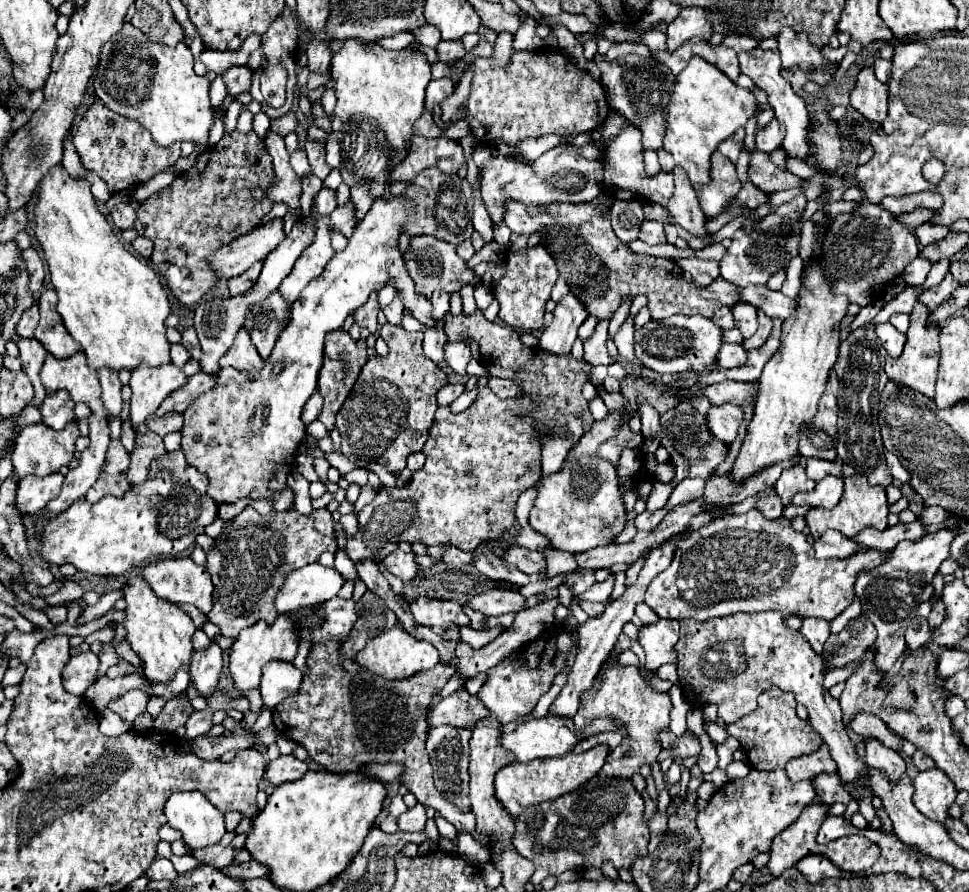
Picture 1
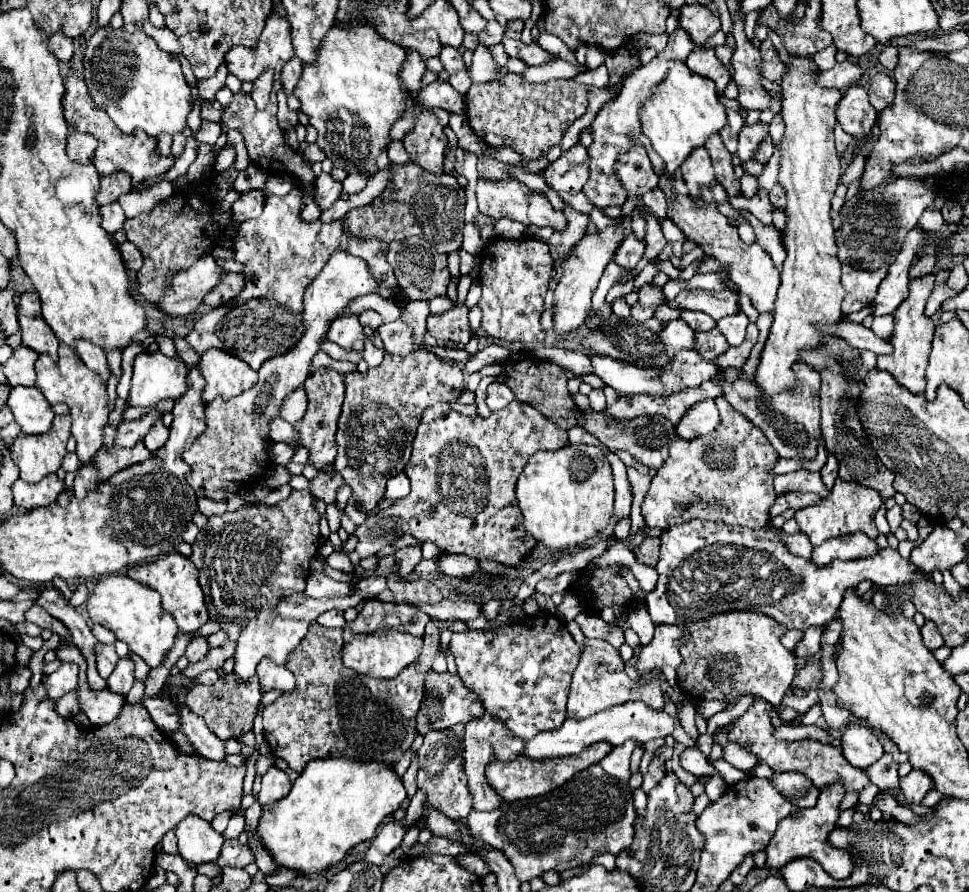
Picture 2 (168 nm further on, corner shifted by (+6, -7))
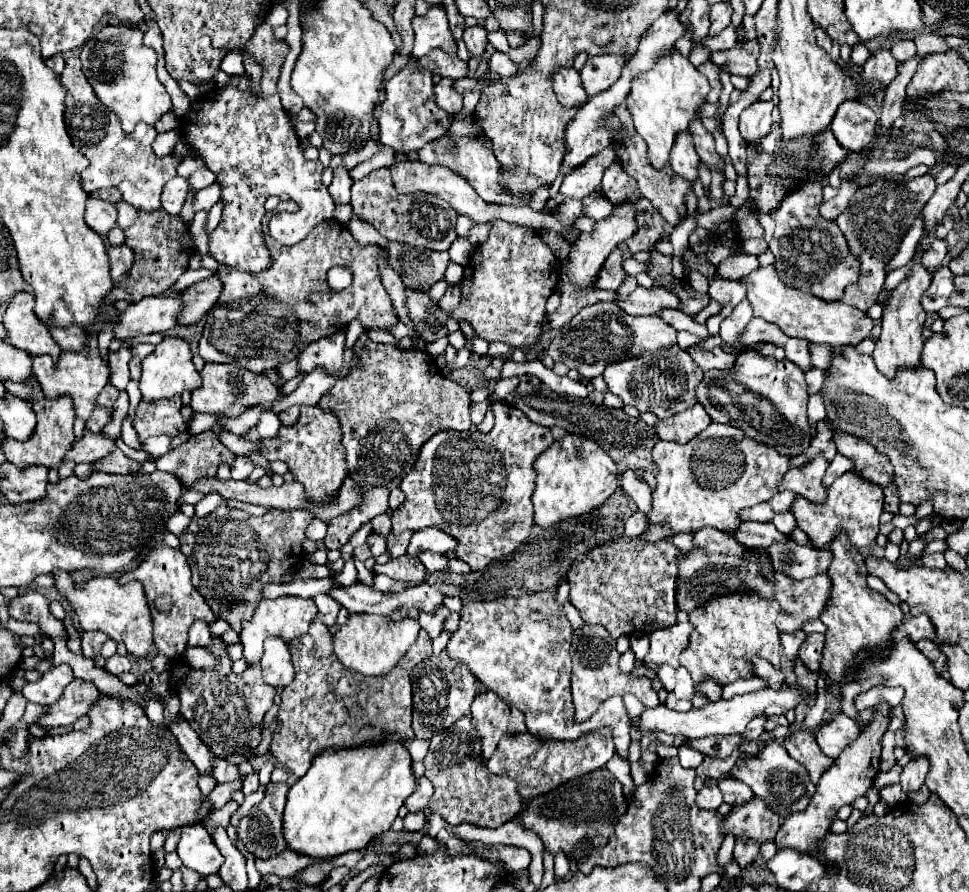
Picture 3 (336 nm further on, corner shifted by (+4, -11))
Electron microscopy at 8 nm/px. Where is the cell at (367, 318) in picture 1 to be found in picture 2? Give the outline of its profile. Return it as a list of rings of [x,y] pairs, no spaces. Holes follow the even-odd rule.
[[[350,314],[350,316],[342,316],[342,318],[334,320],[330,326],[330,332],[328,332],[328,340],[336,342],[344,350],[362,352],[366,338],[362,332],[362,324],[358,322],[358,314]]]

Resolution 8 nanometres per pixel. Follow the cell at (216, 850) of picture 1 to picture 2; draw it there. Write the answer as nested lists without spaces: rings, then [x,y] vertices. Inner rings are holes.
[[[226,840],[220,858],[216,860],[216,864],[220,868],[224,866],[232,866],[232,868],[244,868],[246,864],[254,862],[254,854],[248,848],[248,844],[240,844],[238,840]]]

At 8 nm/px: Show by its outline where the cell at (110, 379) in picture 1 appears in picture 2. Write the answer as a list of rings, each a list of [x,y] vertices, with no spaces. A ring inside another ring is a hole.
[[[78,340],[78,342],[76,342],[76,350],[78,350],[82,362],[84,362],[92,372],[96,372],[96,374],[102,378],[102,382],[106,384],[108,378],[110,378],[110,374],[112,374],[110,368],[108,368],[106,352],[104,352],[102,348],[86,342],[86,340]]]

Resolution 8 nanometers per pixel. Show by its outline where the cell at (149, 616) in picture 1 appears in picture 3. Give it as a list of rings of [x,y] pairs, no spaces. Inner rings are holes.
[[[52,572],[52,576],[54,586],[70,602],[72,612],[78,616],[82,630],[100,630],[114,642],[124,642],[128,654],[136,658],[146,658],[152,652],[152,618],[140,582],[132,580],[128,584],[118,584],[110,576],[96,576],[84,584],[76,584],[68,572]]]

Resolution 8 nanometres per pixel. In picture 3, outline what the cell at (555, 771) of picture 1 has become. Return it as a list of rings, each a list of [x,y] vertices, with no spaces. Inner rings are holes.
[[[602,726],[592,732],[584,734],[580,740],[548,740],[548,744],[540,744],[540,740],[536,740],[536,736],[530,732],[506,736],[490,756],[488,770],[492,774],[506,774],[514,778],[524,800],[546,794],[576,776],[584,776],[596,768],[602,768],[614,756],[614,748],[608,748],[608,728]],[[592,732],[600,732],[600,736],[592,736]]]

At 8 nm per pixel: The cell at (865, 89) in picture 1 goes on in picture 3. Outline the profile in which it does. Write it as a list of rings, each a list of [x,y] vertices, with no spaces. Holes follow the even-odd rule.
[[[858,100],[844,102],[832,120],[830,130],[842,148],[860,152],[864,150],[876,136],[876,112]]]

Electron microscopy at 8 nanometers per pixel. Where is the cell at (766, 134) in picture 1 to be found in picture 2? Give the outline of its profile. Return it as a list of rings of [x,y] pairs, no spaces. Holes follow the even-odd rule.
[[[758,122],[754,126],[742,126],[738,152],[736,152],[736,156],[742,162],[748,162],[748,160],[754,158],[754,154],[760,148],[762,140],[768,136],[768,128],[770,128],[770,124],[762,124],[762,122]]]

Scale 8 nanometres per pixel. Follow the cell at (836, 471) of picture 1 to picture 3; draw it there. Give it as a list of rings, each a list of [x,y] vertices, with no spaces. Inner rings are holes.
[[[836,454],[834,462],[830,462],[828,470],[826,470],[826,476],[824,476],[824,486],[830,486],[838,476],[846,474],[852,470],[852,460],[846,460],[846,456],[840,456]]]

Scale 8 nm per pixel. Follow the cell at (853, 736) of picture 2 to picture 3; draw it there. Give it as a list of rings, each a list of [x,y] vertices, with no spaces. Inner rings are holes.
[[[838,714],[822,722],[816,732],[816,742],[826,756],[836,758],[852,740],[858,738],[858,734],[860,728],[856,726],[856,722],[844,714]]]

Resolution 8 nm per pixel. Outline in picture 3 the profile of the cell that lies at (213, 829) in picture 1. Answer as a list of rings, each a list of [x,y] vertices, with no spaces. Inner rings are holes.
[[[204,824],[184,826],[180,832],[180,842],[176,848],[180,860],[186,868],[198,872],[200,876],[218,874],[224,858],[212,842]]]

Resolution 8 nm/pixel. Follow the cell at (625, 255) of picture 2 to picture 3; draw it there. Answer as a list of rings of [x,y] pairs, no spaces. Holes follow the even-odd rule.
[[[616,248],[612,256],[604,262],[604,268],[600,268],[600,280],[596,282],[596,290],[618,290],[618,286],[624,282],[624,270],[622,270],[622,252]]]

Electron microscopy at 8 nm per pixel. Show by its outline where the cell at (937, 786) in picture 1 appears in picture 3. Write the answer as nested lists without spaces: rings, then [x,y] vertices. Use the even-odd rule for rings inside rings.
[[[924,756],[920,760],[910,760],[906,766],[904,766],[904,772],[900,776],[900,786],[904,792],[916,792],[920,790],[920,786],[924,784],[926,780],[926,774],[928,774],[928,760],[924,760]]]

